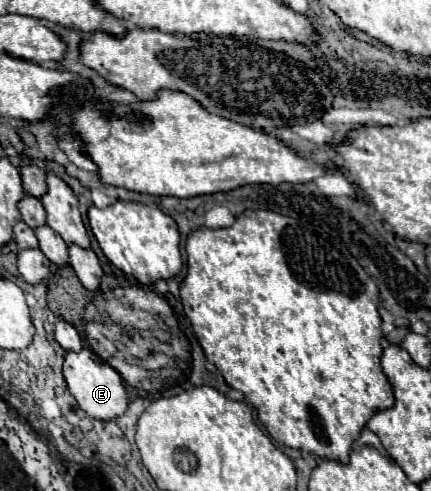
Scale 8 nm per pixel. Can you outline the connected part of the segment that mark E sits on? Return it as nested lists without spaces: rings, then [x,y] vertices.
[[[89,348],[65,354],[63,376],[67,380],[71,394],[87,412],[87,416],[97,420],[113,420],[127,410],[127,392],[121,376],[107,362],[101,362],[101,358],[97,358],[97,354],[93,354]]]

